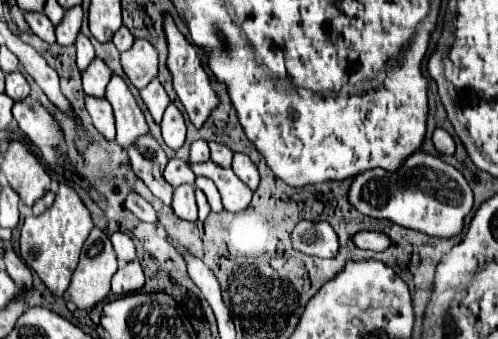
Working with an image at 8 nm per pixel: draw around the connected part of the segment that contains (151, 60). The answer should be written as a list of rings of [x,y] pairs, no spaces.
[[[135,39],[133,47],[121,53],[123,71],[137,89],[147,87],[157,77],[157,63],[159,63],[157,51],[145,39]]]

